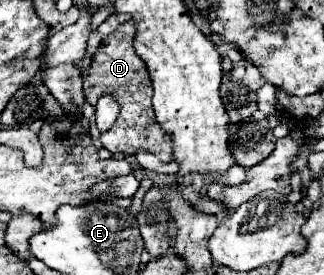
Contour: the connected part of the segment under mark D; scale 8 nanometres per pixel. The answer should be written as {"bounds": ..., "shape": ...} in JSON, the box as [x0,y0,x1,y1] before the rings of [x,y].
{"bounds":[84,21,172,163],"shape":[[[134,21],[122,23],[114,33],[102,39],[98,51],[92,57],[88,69],[84,69],[84,95],[88,103],[96,103],[102,95],[112,95],[120,103],[120,115],[114,127],[100,135],[104,147],[112,153],[134,155],[140,149],[154,153],[162,163],[172,161],[172,141],[170,135],[164,133],[160,123],[154,117],[152,109],[152,85],[150,75],[146,73],[146,63],[136,55],[134,49]]]}

